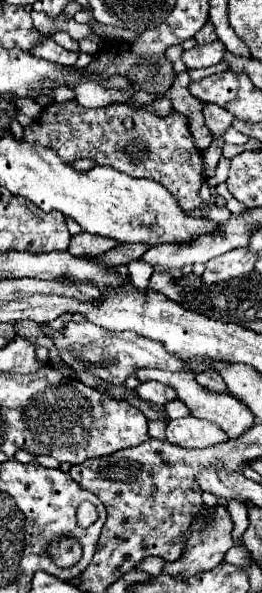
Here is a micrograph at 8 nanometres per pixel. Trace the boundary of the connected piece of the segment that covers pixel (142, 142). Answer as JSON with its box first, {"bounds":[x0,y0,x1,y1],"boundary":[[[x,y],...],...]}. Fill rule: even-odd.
{"bounds":[23,99,205,211],"boundary":[[[71,99],[65,103],[49,105],[49,109],[43,109],[39,113],[39,117],[29,127],[23,127],[23,131],[25,131],[23,133],[25,141],[33,141],[39,145],[53,147],[65,163],[73,163],[77,159],[87,157],[87,159],[97,161],[97,165],[109,165],[109,167],[123,171],[127,175],[145,177],[145,179],[153,179],[153,181],[161,183],[177,199],[177,203],[183,211],[193,211],[201,205],[199,189],[201,189],[201,183],[205,179],[203,159],[201,159],[199,151],[195,149],[195,141],[193,141],[193,135],[189,131],[189,119],[177,111],[169,117],[155,117],[155,115],[145,113],[145,111],[133,111],[129,105],[107,105],[101,109],[85,109],[75,99]],[[125,117],[133,117],[131,129],[127,129],[123,125]]]}

